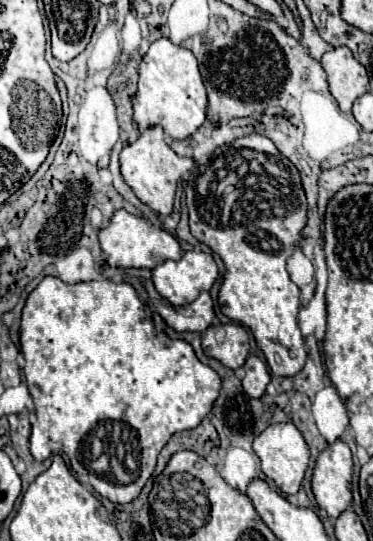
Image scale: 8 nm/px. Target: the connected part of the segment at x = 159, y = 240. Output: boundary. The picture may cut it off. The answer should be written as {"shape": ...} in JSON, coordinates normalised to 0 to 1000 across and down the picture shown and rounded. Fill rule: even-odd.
{"shape":[[[316,388],[300,399],[290,418],[279,418],[263,429],[263,444],[268,444],[273,466],[284,473],[284,484],[300,495],[397,495],[397,499],[408,499],[445,481],[483,481],[483,473],[488,473],[483,451],[461,433],[402,414],[386,403],[343,396],[338,388]]]}

